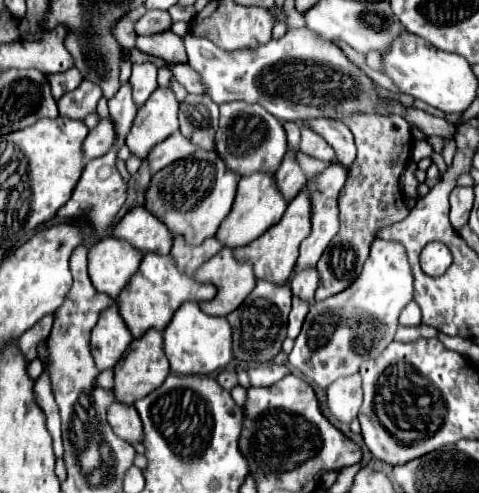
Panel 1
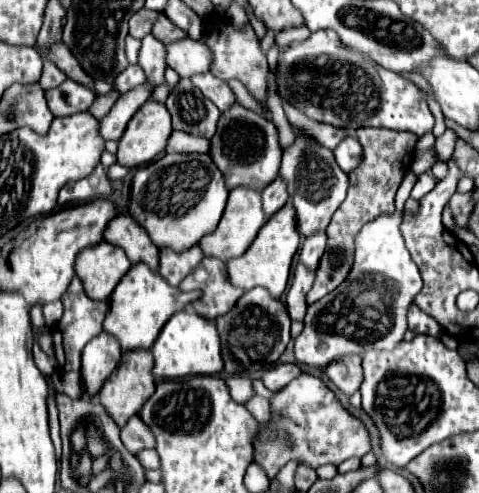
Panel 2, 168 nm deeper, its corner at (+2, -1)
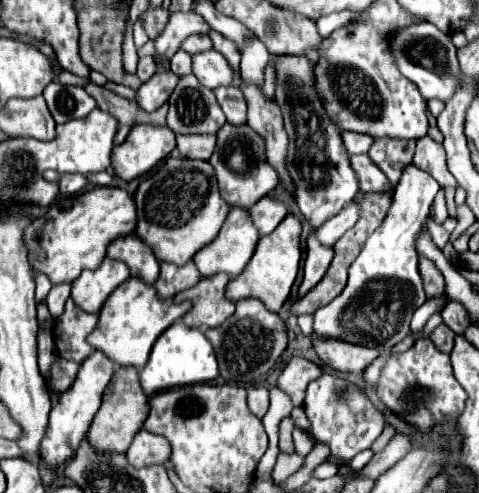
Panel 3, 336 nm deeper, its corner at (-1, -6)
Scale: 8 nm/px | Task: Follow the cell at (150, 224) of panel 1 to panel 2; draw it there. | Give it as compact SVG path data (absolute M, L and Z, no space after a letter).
M117 215L117 217L107 225L103 239L109 241L109 243L113 243L113 245L117 245L117 247L121 247L121 249L129 255L129 261L131 261L133 265L135 265L135 263L145 263L145 265L149 265L151 271L157 271L157 267L159 267L159 247L149 239L147 231L145 231L133 217L129 217L129 215Z

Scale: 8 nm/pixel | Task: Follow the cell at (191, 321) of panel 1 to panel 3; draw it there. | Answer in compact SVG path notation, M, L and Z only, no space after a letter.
M182 320L172 324L160 340L156 340L148 364L140 370L140 382L144 392L150 396L158 390L186 386L186 384L198 384L198 382L210 382L218 376L218 362L214 348L210 340L204 336L204 330L190 328Z

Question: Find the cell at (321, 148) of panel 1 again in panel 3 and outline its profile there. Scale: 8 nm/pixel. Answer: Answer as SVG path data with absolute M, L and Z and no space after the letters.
M342 132L342 142L348 154L364 154L372 144L372 136L358 132Z

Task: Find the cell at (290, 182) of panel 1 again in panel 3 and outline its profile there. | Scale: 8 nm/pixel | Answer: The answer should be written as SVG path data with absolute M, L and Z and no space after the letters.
M264 196L262 200L258 200L252 208L250 208L250 216L252 222L256 224L256 228L260 230L260 236L270 234L286 216L286 206L270 196Z

